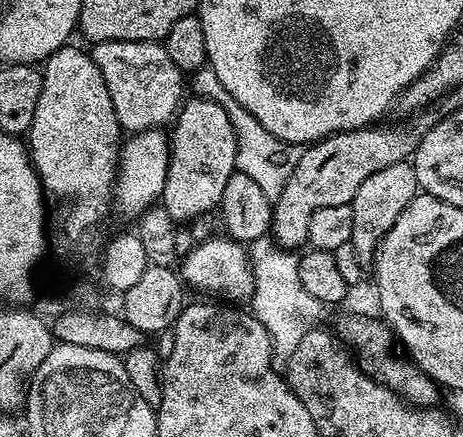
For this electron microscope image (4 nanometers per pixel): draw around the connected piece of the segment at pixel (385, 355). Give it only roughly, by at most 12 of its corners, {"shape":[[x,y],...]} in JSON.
{"shape":[[347,315],[337,335],[359,368],[410,406],[436,406],[440,388],[391,352],[382,318]]}

